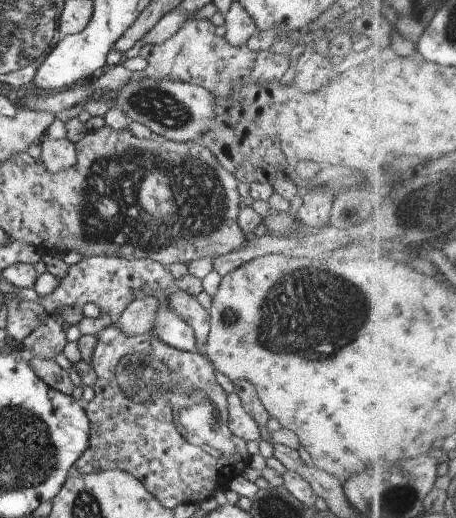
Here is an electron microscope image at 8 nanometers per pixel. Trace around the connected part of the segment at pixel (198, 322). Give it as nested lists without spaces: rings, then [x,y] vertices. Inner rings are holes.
[[[181,290],[170,293],[165,302],[184,323],[187,323],[192,328],[194,337],[196,337],[196,350],[204,355],[202,347],[205,344],[209,330],[208,312],[200,306],[194,296]]]

